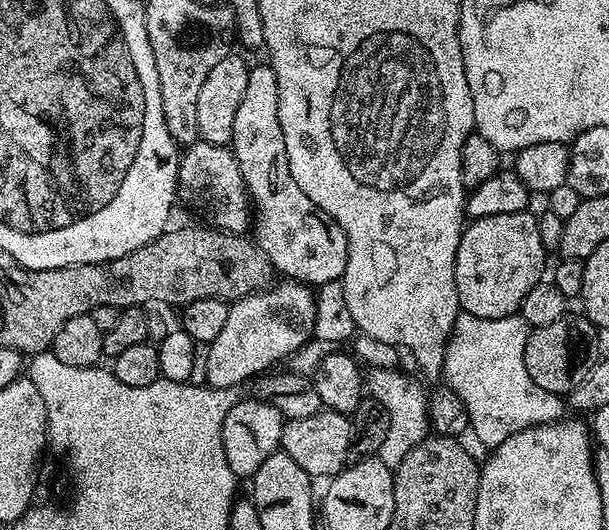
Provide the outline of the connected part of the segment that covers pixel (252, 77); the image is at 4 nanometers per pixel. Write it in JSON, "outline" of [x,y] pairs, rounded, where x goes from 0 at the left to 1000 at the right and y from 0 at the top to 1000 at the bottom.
{"outline":[[[440,117],[417,119],[406,140],[406,170],[386,215],[379,285],[392,306],[419,402],[419,457],[450,508],[463,523],[509,540],[560,528],[570,502],[570,449],[555,423],[524,396],[484,351],[484,336],[478,336],[465,238],[458,238],[458,155],[452,155],[452,132]]]}

